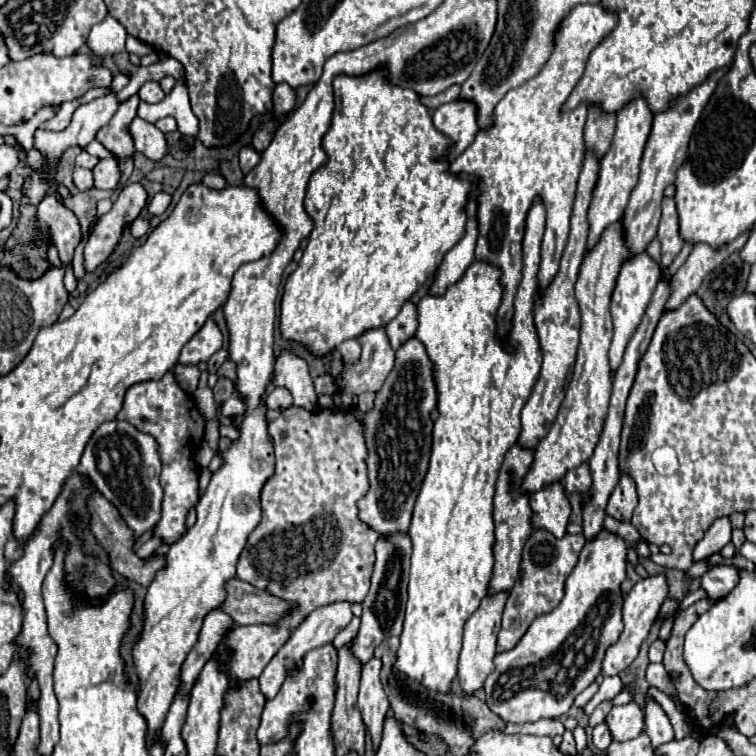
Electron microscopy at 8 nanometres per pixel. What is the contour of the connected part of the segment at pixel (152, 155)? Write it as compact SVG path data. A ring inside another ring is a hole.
M137 117L129 129L131 129L131 135L135 139L135 151L143 153L147 159L159 163L165 155L169 155L171 149L167 145L165 133L159 131L155 125Z

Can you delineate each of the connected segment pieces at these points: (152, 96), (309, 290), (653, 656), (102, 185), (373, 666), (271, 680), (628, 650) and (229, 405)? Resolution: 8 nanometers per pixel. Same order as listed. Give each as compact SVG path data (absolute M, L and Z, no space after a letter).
M149 81L149 83L145 83L145 85L139 89L139 97L141 97L141 101L145 101L145 103L161 103L161 101L165 99L165 93L161 91L159 83Z
M377 67L365 75L337 75L333 81L335 89L335 111L333 111L333 123L327 135L323 137L323 149L329 155L329 161L317 169L307 185L307 197L305 197L305 209L309 217L313 219L313 231L309 235L309 243L303 251L303 257L299 261L299 267L289 275L281 299L281 333L285 339L295 339L307 345L317 355L327 355L331 353L341 341L359 337L363 331L373 329L373 327L383 327L387 325L397 313L401 311L403 303L409 301L421 285L425 285L441 265L445 253L463 239L465 235L465 223L467 223L467 203L473 191L473 183L467 179L461 179L459 175L449 171L451 161L445 157L449 155L453 141L443 135L441 131L435 129L431 111L421 103L421 95L415 95L411 89L401 89L389 79L387 67Z
M657 639L652 643L648 650L648 658L650 662L661 663L663 661L665 651L665 642Z
M101 159L97 163L97 167L93 169L93 177L95 177L95 187L97 189L115 189L119 179L121 179L121 169L119 163L115 159Z
M371 657L363 665L361 689L359 689L359 709L363 715L363 723L371 731L375 749L379 747L381 733L383 733L383 719L387 715L387 709L389 709L389 699L383 691L379 671L381 671L381 659Z
M331 603L331 605L323 605L319 609L315 609L313 613L307 615L307 619L293 631L293 635L289 637L289 641L279 649L279 653L271 659L271 663L265 667L265 671L259 675L259 683L261 683L261 691L265 697L275 697L283 679L285 679L285 673L289 667L301 663L301 657L311 651L311 649L317 649L329 641L333 641L353 619L353 613L351 613L351 603Z
M651 575L647 579L641 579L635 583L635 587L629 591L629 595L625 597L625 603L623 603L623 631L617 639L617 643L613 643L607 653L605 653L605 659L603 659L603 671L601 675L619 675L625 667L631 665L631 661L637 657L639 653L639 647L641 643L645 641L645 637L649 635L649 629L659 613L659 607L661 603L665 601L669 593L669 585L667 585L667 577L665 575Z
M235 391L225 403L223 403L223 415L225 417L231 417L231 415L243 415L245 413L245 403L243 403L243 397Z

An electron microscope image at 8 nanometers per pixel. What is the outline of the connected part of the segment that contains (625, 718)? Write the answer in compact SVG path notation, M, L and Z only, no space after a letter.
M639 705L611 707L607 715L607 727L617 743L635 739L635 735L643 733L643 709Z

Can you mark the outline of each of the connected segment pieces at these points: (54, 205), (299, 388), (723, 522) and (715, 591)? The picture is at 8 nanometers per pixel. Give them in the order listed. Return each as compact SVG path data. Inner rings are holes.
M47 197L41 201L37 209L37 217L41 219L41 223L49 227L49 233L59 249L63 265L69 263L73 257L73 249L79 245L83 237L75 215L67 211L59 201L55 201L55 197Z
M283 349L275 359L271 385L279 385L291 391L293 405L313 411L317 407L317 393L309 373L309 365L303 357L295 355L293 349Z
M727 517L717 519L709 527L705 537L695 545L693 561L703 561L703 559L715 555L715 551L721 551L729 541L731 541L731 523L729 523L729 519Z
M727 565L727 567L713 567L701 577L701 587L707 591L709 597L723 597L727 591L731 591L739 583L739 567Z

